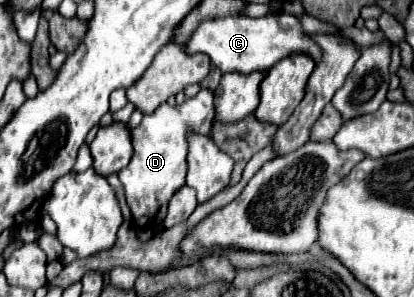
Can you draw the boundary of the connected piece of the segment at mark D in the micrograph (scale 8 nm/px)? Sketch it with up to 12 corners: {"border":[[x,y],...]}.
{"border":[[214,91],[162,103],[118,173],[140,229],[186,183],[186,131],[210,135]]}

